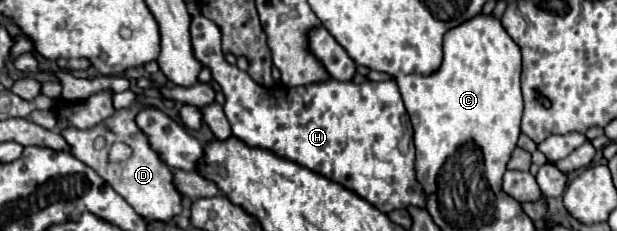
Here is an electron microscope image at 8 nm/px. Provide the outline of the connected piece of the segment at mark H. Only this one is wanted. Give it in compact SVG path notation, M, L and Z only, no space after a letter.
M195 16L191 22L191 46L195 58L201 66L211 70L211 78L221 86L225 94L225 116L231 124L233 136L243 140L247 146L257 146L275 152L281 158L293 160L329 180L335 180L349 188L351 192L365 198L381 212L391 212L395 208L407 208L409 204L423 208L425 194L415 180L415 148L413 148L413 130L409 114L403 106L401 94L393 80L385 82L339 82L339 80L325 80L315 82L309 86L275 86L263 88L259 86L247 72L231 66L223 52L221 52L221 32L219 28L205 16Z

